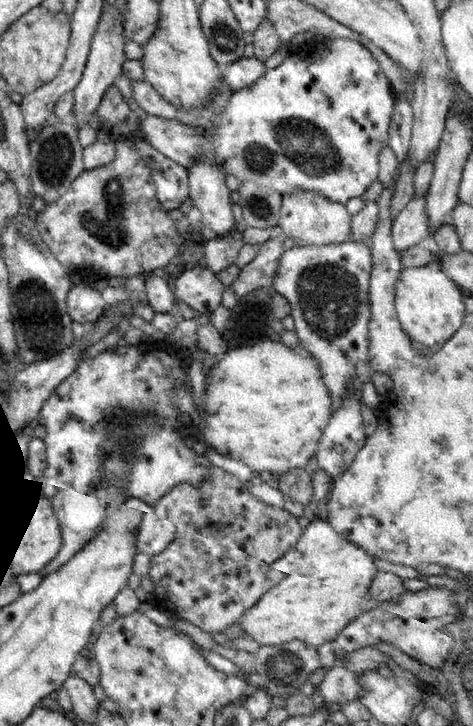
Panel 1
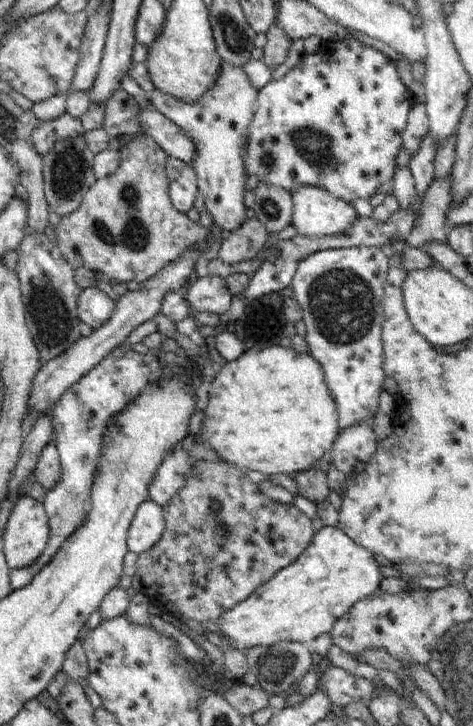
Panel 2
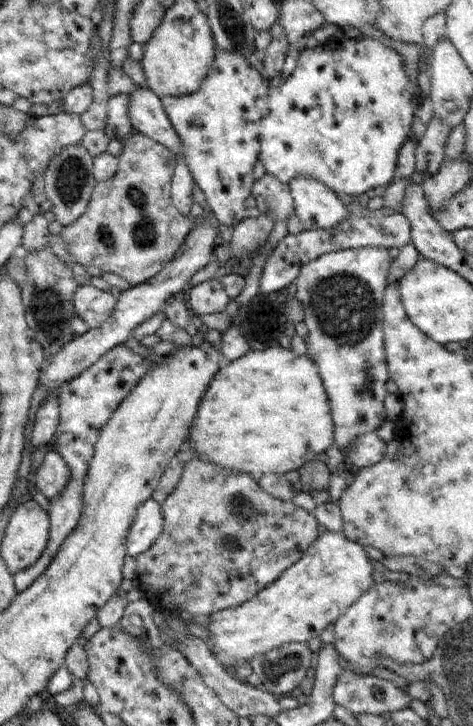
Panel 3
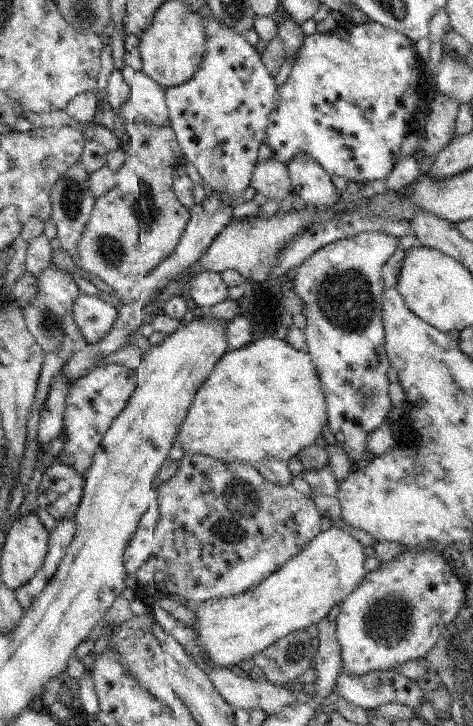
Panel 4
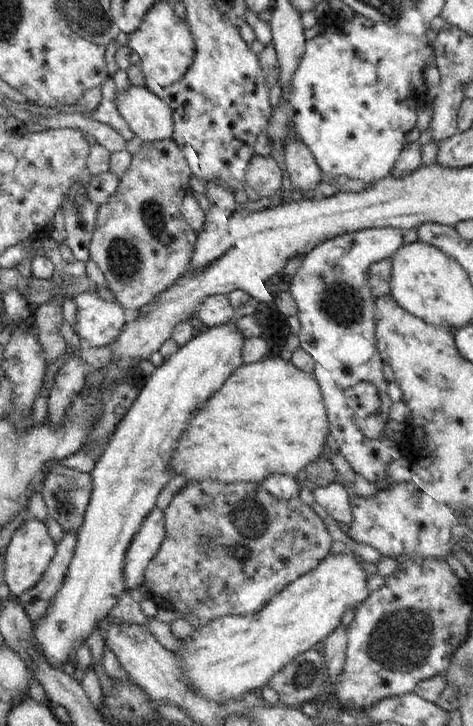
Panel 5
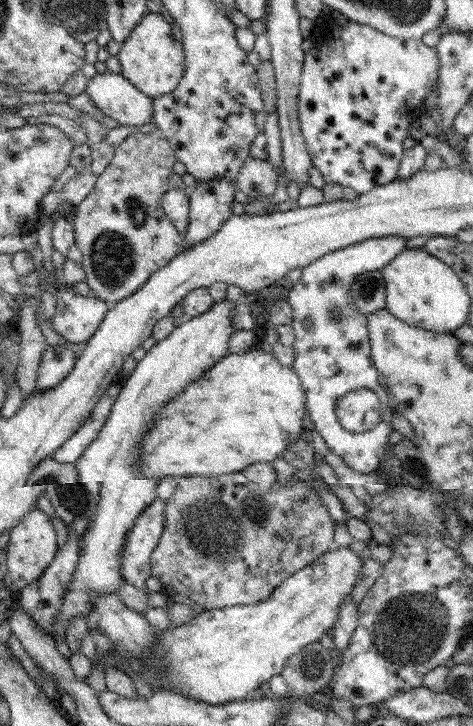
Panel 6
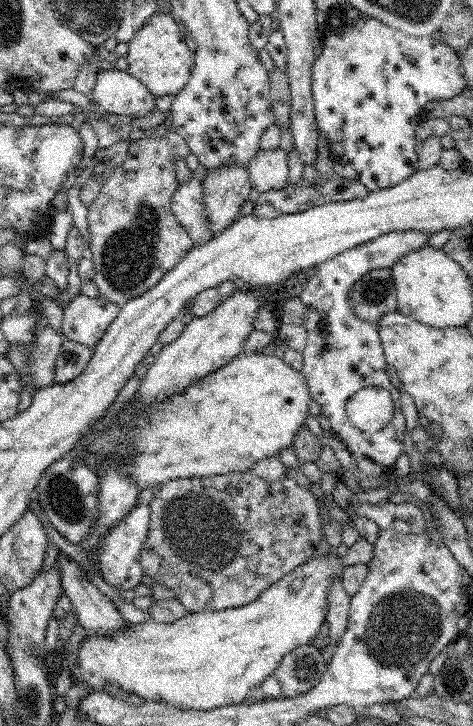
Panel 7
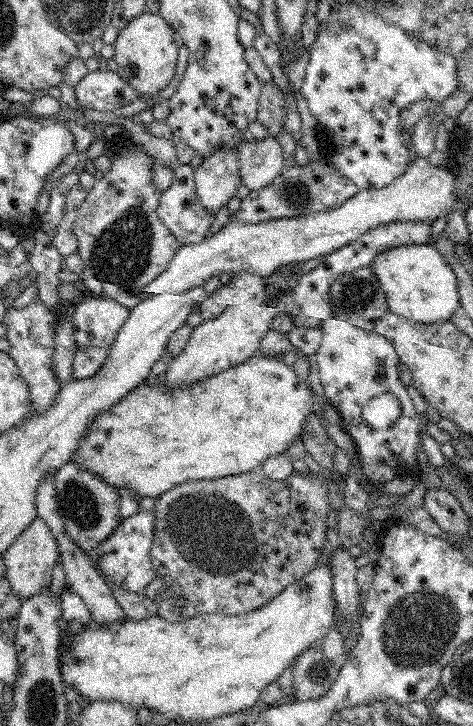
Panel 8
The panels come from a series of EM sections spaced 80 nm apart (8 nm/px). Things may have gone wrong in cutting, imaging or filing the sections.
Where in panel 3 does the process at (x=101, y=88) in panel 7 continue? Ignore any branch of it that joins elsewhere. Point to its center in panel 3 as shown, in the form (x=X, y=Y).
(x=146, y=112)

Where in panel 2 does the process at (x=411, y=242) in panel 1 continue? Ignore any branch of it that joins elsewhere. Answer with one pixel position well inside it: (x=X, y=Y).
(x=433, y=226)

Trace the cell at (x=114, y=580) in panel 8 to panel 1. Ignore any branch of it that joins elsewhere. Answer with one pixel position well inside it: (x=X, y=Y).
(x=159, y=525)

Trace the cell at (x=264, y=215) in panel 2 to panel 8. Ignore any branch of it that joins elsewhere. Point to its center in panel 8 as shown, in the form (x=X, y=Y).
(x=260, y=164)

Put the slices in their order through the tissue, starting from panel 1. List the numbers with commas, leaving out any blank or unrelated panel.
1, 2, 3, 4, 5, 6, 7, 8

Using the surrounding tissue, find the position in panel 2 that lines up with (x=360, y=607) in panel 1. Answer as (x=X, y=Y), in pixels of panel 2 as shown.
(x=349, y=603)

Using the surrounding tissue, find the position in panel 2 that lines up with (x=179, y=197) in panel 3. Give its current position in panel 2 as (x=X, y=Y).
(x=179, y=197)

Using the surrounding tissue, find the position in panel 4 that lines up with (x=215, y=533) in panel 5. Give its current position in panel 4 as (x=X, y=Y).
(x=207, y=513)

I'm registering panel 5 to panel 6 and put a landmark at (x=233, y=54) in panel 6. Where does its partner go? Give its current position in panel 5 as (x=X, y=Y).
(x=237, y=43)

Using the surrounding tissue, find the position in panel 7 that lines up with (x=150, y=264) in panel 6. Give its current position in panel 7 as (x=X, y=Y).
(x=161, y=263)

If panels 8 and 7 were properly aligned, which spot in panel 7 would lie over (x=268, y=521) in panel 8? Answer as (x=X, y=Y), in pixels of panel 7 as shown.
(x=257, y=520)

